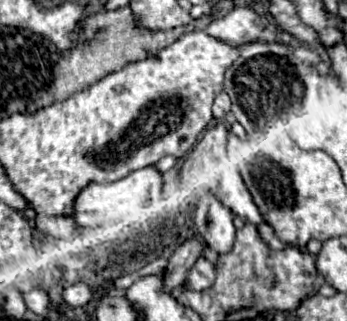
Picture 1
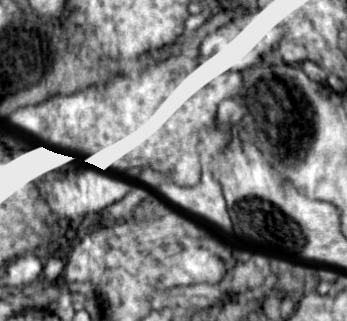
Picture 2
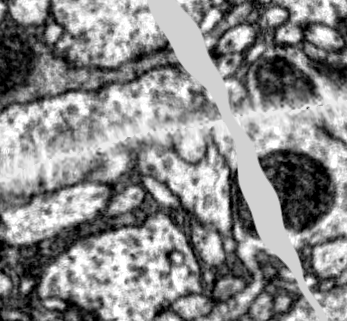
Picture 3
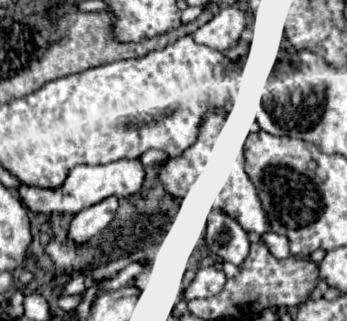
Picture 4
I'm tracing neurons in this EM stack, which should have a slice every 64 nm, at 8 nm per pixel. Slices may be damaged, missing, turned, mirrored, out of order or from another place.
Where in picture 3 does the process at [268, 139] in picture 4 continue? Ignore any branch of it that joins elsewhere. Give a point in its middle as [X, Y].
[312, 190]

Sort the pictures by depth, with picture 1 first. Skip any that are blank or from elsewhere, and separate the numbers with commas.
1, 4, 2, 3

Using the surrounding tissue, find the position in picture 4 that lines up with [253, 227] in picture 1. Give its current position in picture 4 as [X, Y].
[268, 240]

